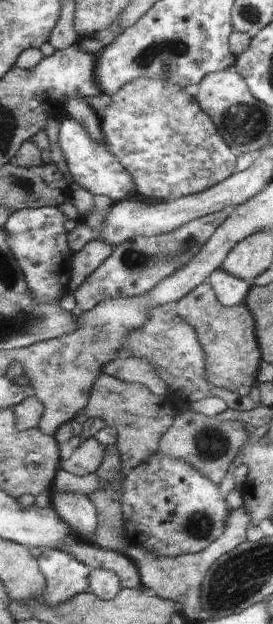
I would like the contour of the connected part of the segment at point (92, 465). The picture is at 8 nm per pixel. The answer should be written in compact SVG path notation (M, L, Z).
M82 439L79 447L67 460L62 461L63 470L76 476L93 474L100 466L106 452L106 446L98 439Z

